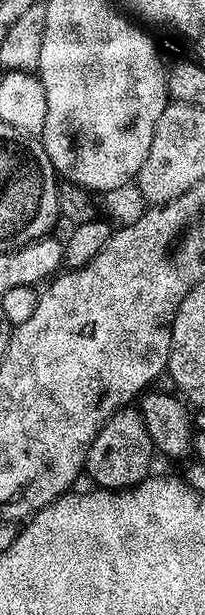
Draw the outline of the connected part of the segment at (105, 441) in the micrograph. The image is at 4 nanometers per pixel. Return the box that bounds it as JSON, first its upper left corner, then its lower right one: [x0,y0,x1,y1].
[85,407,155,489]

